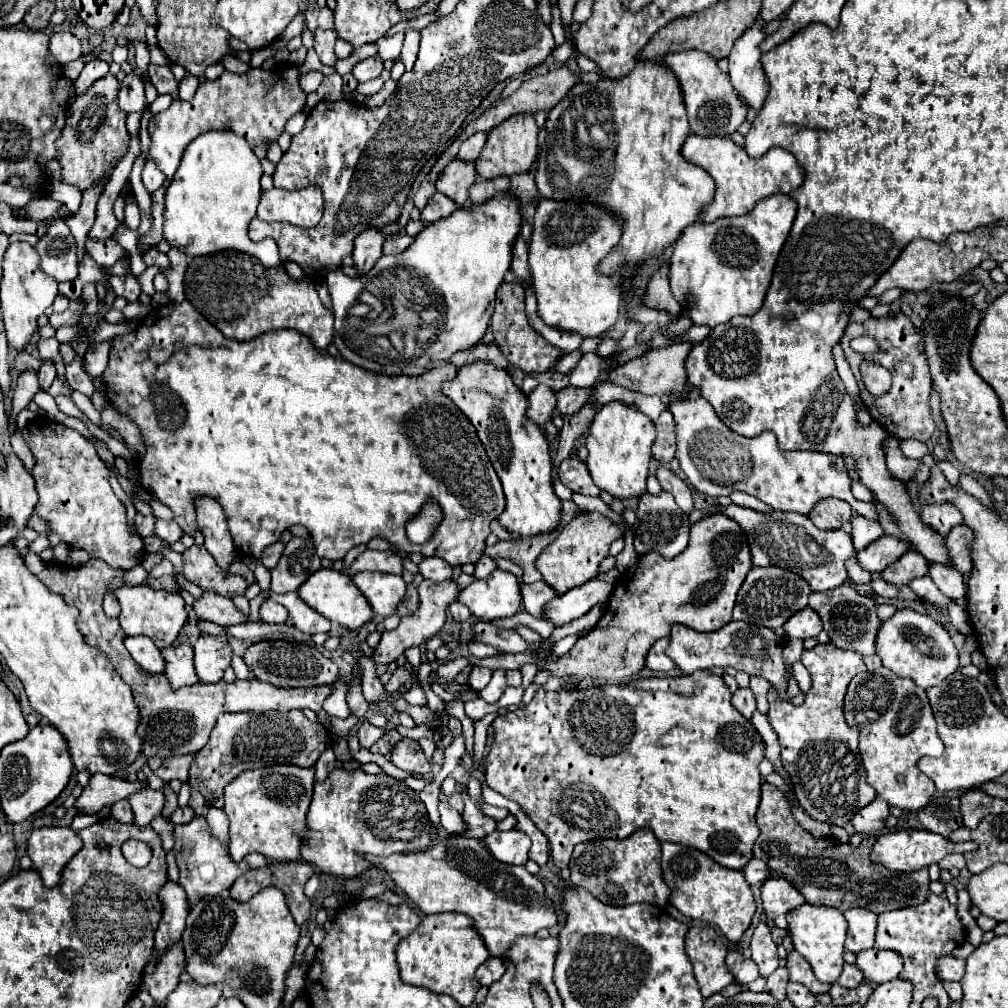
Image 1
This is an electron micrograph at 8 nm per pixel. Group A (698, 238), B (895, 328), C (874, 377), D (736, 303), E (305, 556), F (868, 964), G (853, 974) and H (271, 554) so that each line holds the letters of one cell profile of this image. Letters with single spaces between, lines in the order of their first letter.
A D
B
C
E
F
G
H

